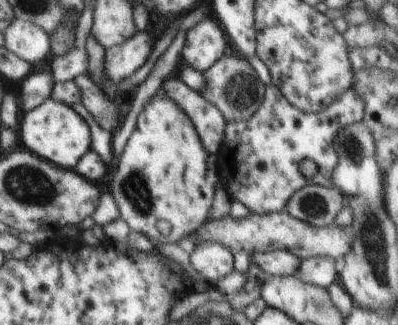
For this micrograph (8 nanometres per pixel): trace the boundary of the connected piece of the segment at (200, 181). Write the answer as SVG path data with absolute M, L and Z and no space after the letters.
M161 91L161 93L163 93L163 97L161 97L161 95L155 95L153 99L149 99L149 101L145 103L145 109L139 113L139 117L137 117L137 127L135 127L135 131L131 133L131 137L129 137L129 141L127 141L127 145L125 145L123 155L119 157L117 169L115 169L113 179L111 179L111 193L113 198L115 198L119 212L121 212L121 218L127 223L127 226L132 232L147 236L154 245L163 243L178 244L178 242L182 241L184 238L191 236L201 225L207 224L207 219L210 219L209 214L214 199L214 187L220 182L216 169L216 157L211 157L208 150L203 147L203 143L201 143L201 139L199 139L199 135L197 131L195 131L193 123L191 123L189 117L185 115L185 111L175 103L175 100L169 98L165 91Z

